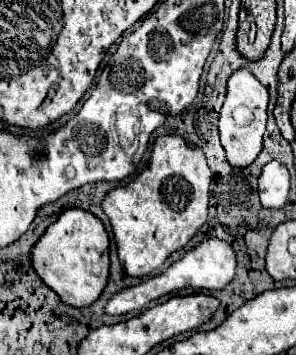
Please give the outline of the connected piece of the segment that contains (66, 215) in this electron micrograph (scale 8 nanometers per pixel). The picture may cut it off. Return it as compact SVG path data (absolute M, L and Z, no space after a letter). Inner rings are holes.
M67 209L49 225L31 249L31 265L65 305L87 307L101 295L109 279L109 237L103 223L89 211Z

